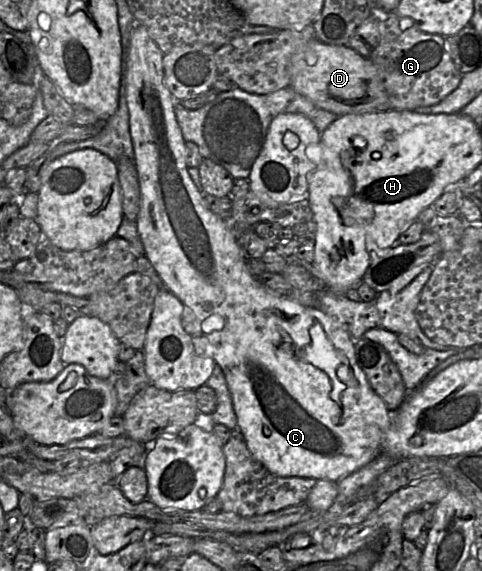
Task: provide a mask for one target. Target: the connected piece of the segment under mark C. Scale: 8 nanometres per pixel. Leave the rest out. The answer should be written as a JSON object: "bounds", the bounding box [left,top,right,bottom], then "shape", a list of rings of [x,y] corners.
{"bounds":[126,24,392,482],"shape":[[[135,24],[131,31],[126,61],[126,102],[130,116],[134,160],[141,190],[141,208],[136,222],[139,237],[145,248],[145,255],[158,272],[166,288],[173,292],[184,305],[192,309],[201,322],[202,332],[211,344],[211,357],[224,372],[232,396],[238,428],[253,456],[272,474],[279,477],[327,479],[338,482],[340,479],[371,463],[382,453],[382,443],[391,424],[392,412],[388,410],[384,401],[372,389],[364,371],[357,363],[355,340],[350,335],[347,327],[341,321],[325,314],[318,307],[309,307],[269,292],[249,272],[247,260],[243,257],[237,244],[237,234],[234,233],[225,220],[208,209],[204,201],[204,195],[198,190],[188,173],[185,139],[175,114],[175,102],[177,101],[164,84],[163,57],[164,53],[150,37],[146,27],[142,24]]]}

